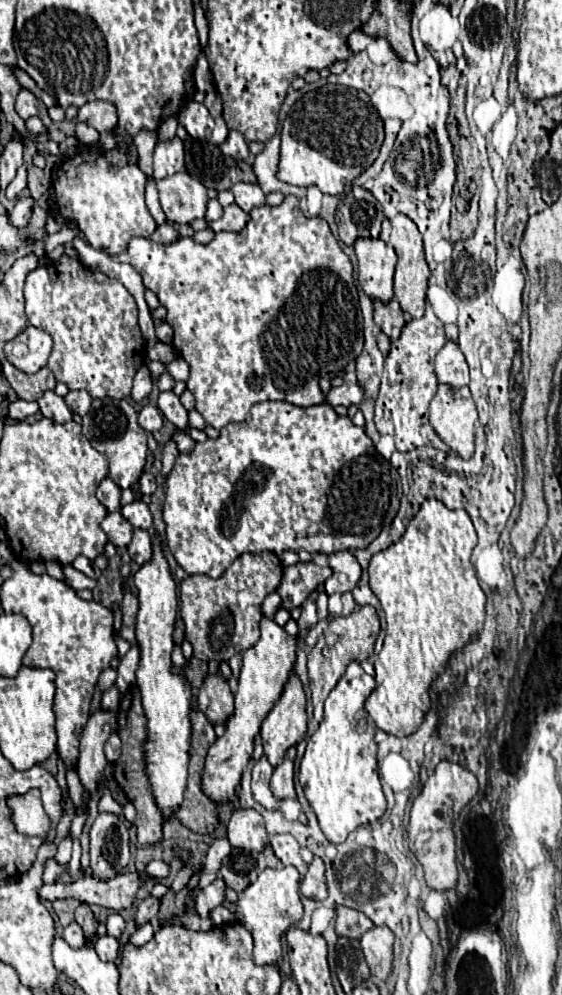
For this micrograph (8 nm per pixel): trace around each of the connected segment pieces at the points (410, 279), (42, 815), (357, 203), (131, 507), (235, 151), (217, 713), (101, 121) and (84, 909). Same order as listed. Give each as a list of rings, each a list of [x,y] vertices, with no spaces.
[[[395,215],[391,219],[391,239],[389,245],[395,249],[399,261],[395,269],[395,299],[399,301],[401,309],[411,317],[423,317],[425,311],[425,291],[429,279],[429,267],[423,253],[423,241],[417,225],[407,215]]]
[[[39,791],[11,795],[11,799],[7,799],[7,807],[11,807],[11,821],[19,833],[43,839],[43,835],[51,831],[51,819],[47,819],[47,813],[43,811]]]
[[[353,187],[335,213],[339,239],[345,245],[353,245],[355,239],[377,239],[383,219],[381,203],[363,187]]]
[[[133,501],[125,507],[121,507],[121,515],[137,529],[151,529],[153,527],[151,511],[143,501]]]
[[[231,129],[231,131],[229,131],[227,139],[219,145],[219,149],[221,149],[221,153],[223,153],[223,155],[233,157],[233,159],[241,159],[241,161],[245,161],[245,159],[249,157],[247,141],[245,141],[245,139],[243,139],[243,135],[241,135],[239,131],[235,131],[235,129]]]
[[[209,675],[199,691],[197,703],[213,725],[223,725],[233,711],[233,693],[221,675]]]
[[[91,101],[79,107],[77,119],[95,127],[99,133],[107,133],[117,125],[117,111],[115,111],[115,105],[107,101]]]
[[[81,903],[75,909],[75,921],[83,927],[85,937],[91,937],[95,933],[95,929],[97,929],[97,921],[95,921],[95,917],[93,917],[93,913],[91,913],[91,909],[89,909],[87,903]]]

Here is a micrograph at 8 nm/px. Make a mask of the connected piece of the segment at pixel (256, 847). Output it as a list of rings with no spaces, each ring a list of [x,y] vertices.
[[[237,809],[227,825],[227,837],[233,847],[245,851],[263,851],[269,845],[265,821],[255,809]]]

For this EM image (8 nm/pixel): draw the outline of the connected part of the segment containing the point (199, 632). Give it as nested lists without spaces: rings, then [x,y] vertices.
[[[243,553],[219,577],[189,575],[181,581],[181,619],[185,623],[185,637],[193,645],[193,655],[203,661],[229,661],[259,641],[261,603],[273,593],[283,577],[283,565],[275,553]]]

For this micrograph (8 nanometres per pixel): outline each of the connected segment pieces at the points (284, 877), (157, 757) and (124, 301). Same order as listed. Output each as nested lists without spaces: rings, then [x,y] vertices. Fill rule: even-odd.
[[[295,867],[283,869],[265,869],[259,873],[257,881],[251,883],[241,895],[235,905],[229,909],[237,915],[237,919],[251,931],[253,935],[253,961],[257,965],[277,963],[281,959],[281,937],[283,933],[301,921],[303,917],[303,903],[299,893],[299,873]]]
[[[153,541],[153,557],[143,563],[133,573],[133,583],[137,587],[139,613],[137,613],[137,643],[141,647],[141,661],[137,669],[137,687],[141,689],[143,709],[147,715],[149,737],[145,743],[147,751],[147,775],[153,787],[153,795],[161,811],[171,817],[171,813],[181,805],[183,791],[187,783],[187,763],[189,763],[189,685],[183,675],[175,675],[169,669],[173,651],[173,629],[177,617],[177,585],[173,581],[167,557],[163,553],[163,543]]]
[[[63,255],[59,261],[37,267],[31,271],[31,275],[27,275],[25,299],[29,323],[47,331],[53,339],[53,351],[49,355],[47,367],[57,381],[65,383],[69,389],[85,389],[93,399],[127,399],[131,395],[135,371],[145,363],[145,343],[137,323],[137,303],[119,281]]]

